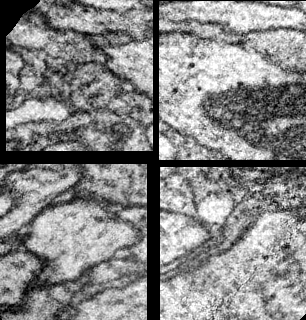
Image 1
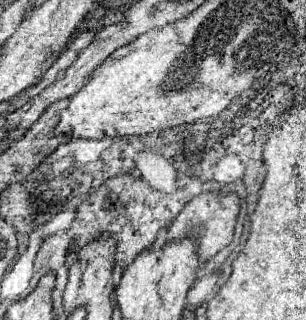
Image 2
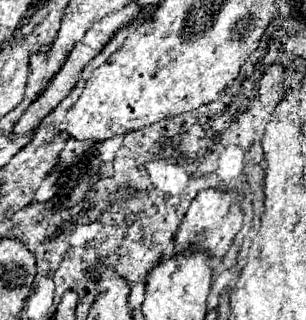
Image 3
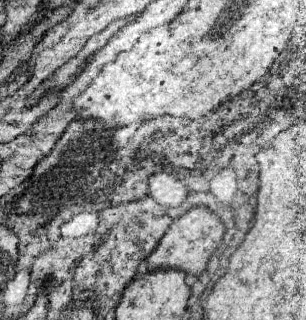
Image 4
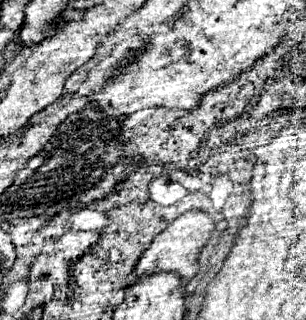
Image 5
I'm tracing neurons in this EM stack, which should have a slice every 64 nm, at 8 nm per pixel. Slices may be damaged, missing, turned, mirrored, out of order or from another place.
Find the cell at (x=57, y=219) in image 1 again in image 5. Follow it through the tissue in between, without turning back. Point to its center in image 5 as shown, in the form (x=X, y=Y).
(x=153, y=315)

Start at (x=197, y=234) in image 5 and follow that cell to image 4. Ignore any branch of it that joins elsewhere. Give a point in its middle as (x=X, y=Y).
(x=187, y=247)

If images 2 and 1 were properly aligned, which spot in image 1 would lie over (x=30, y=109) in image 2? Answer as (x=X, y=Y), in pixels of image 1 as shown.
(x=112, y=16)

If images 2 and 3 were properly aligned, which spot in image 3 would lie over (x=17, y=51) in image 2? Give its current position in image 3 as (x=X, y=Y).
(x=4, y=71)

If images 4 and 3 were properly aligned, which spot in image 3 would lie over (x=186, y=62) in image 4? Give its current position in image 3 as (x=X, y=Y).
(x=173, y=56)

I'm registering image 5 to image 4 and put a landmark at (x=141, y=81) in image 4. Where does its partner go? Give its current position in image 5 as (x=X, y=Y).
(x=137, y=78)

